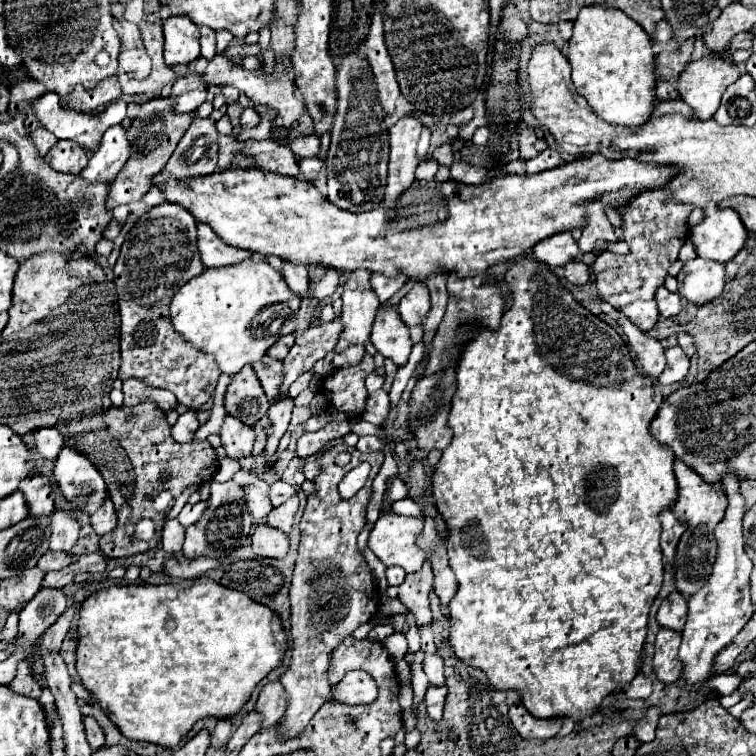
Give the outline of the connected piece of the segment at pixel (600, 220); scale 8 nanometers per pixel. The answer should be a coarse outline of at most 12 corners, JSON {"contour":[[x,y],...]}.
{"contour":[[585,203],[581,251],[593,251],[597,239],[617,241],[601,203]]}

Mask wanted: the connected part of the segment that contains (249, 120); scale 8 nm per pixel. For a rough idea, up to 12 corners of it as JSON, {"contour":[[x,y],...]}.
{"contour":[[247,107],[241,111],[241,129],[255,127],[259,115]]}

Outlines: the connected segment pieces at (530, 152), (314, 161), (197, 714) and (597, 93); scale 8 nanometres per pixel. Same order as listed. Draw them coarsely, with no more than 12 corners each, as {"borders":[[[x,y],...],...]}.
{"borders":[[[531,127],[519,131],[519,155],[531,159],[547,149]],[[317,157],[301,159],[303,179],[315,183],[323,163]],[[209,577],[81,605],[77,673],[173,749],[281,665],[281,617]],[[623,11],[573,21],[573,85],[597,117],[641,125],[655,53]]]}

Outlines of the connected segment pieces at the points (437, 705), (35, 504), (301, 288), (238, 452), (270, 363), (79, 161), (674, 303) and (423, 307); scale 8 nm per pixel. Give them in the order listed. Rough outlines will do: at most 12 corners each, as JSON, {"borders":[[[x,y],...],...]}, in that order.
{"borders":[[[429,687],[427,715],[441,721],[447,687]],[[33,473],[21,481],[29,517],[55,511],[51,481]],[[285,263],[283,279],[301,299],[309,293],[305,265]],[[227,415],[219,435],[227,457],[251,455],[255,433]],[[265,355],[251,365],[269,399],[277,397],[283,363]],[[57,141],[45,161],[77,175],[87,151],[75,141]],[[657,289],[659,315],[677,315],[683,309],[679,293]],[[425,283],[413,289],[397,305],[407,327],[421,325],[429,309]]]}

